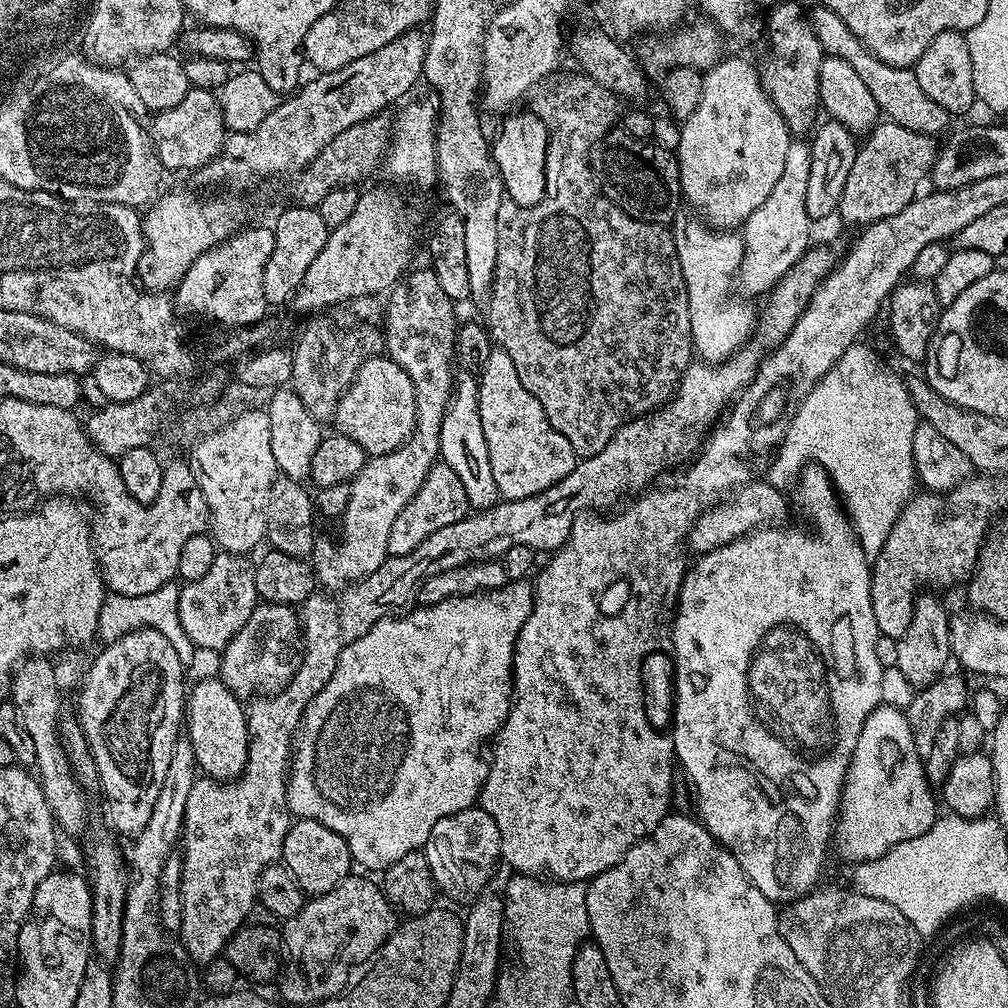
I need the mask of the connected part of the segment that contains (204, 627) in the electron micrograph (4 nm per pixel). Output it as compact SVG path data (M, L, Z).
M217 551L209 572L202 578L187 581L180 589L179 617L182 618L182 630L186 630L190 642L196 645L197 649L209 648L210 651L219 653L242 630L242 626L246 626L257 603L256 570L253 561L244 554Z

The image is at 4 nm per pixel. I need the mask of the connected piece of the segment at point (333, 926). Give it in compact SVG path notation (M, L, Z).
M348 875L338 887L326 894L311 897L304 903L302 910L298 910L298 914L291 916L283 925L282 948L286 953L286 960L292 965L289 968L287 965L279 977L280 992L290 1003L315 1005L321 1000L341 995L349 987L348 975L359 964L367 965L379 953L384 941L396 931L398 912L384 897L383 887L377 881L375 884L372 880L363 880L356 875Z

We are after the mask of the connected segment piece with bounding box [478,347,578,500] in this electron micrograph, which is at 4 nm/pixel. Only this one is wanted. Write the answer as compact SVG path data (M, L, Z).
M493 347L486 366L478 373L478 414L482 414L482 434L486 434L486 450L490 450L490 466L494 469L494 482L498 482L498 490L505 500L530 498L534 494L542 494L550 486L562 482L570 470L578 463L576 451L550 426L546 414L542 410L542 402L522 386L522 378L518 378L518 370L514 370L514 362L510 362L510 354Z

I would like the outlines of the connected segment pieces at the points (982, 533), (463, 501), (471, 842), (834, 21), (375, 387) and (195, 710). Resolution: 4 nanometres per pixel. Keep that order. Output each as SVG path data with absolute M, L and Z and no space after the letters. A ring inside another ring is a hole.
M973 474L946 494L924 490L909 500L872 564L870 598L881 636L906 634L921 589L963 585L975 572L980 548L994 524L992 519L1004 504L1004 492L996 484L988 474Z
M442 462L433 464L430 474L426 474L422 486L418 486L418 494L414 494L414 498L410 498L410 502L406 502L402 514L398 514L397 520L394 521L394 527L390 530L388 555L405 556L418 550L418 546L422 546L422 542L426 542L426 538L430 538L430 534L442 530L442 526L451 526L463 516L469 515L469 512L466 490L462 486L458 474L454 474L454 470L450 470L450 466L446 466Z
M479 806L458 810L458 814L450 814L434 825L422 851L426 862L430 862L430 874L437 889L456 900L471 901L487 889L484 887L491 882L496 863L501 863L498 822Z
M817 6L816 9L811 9L810 19L814 34L824 47L825 53L842 58L850 62L850 66L854 66L862 82L866 82L870 94L874 94L874 102L878 102L881 113L891 123L906 126L906 130L914 130L918 134L926 134L933 138L939 137L939 132L947 126L950 120L950 114L942 110L942 106L938 106L934 98L929 98L926 90L922 90L922 86L918 86L918 78L912 68L899 68L882 62L859 40L854 30L850 30L850 26L846 26L846 22L842 22L842 18L834 14L834 10Z
M387 354L370 356L362 362L358 374L354 374L354 382L342 394L342 398L336 407L334 424L337 424L339 435L346 438L354 438L358 446L362 446L365 457L390 454L390 450L398 450L398 446L407 444L412 437L412 431L416 428L416 395L414 394L414 382L410 382L410 374L398 366L392 357Z
M200 680L193 688L191 685L186 696L186 739L192 744L199 771L205 777L227 782L236 780L244 772L248 761L248 713L241 697L234 695L223 680Z

